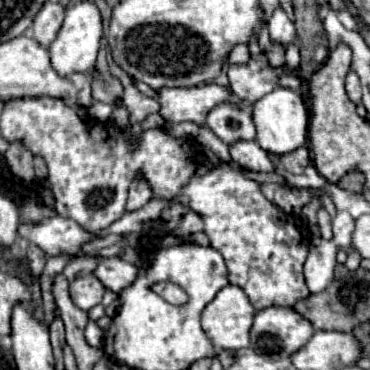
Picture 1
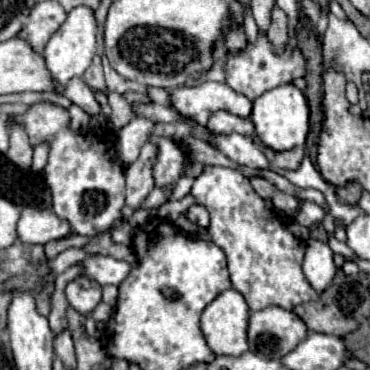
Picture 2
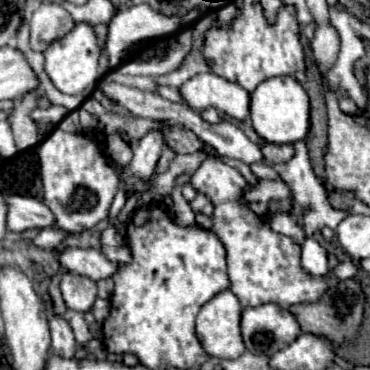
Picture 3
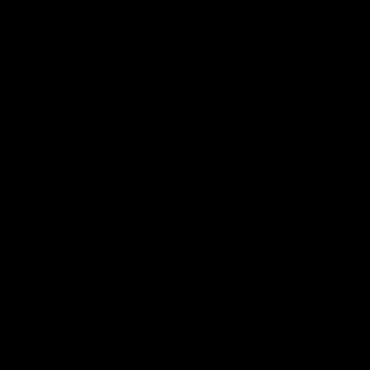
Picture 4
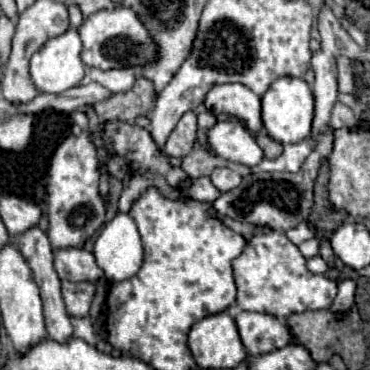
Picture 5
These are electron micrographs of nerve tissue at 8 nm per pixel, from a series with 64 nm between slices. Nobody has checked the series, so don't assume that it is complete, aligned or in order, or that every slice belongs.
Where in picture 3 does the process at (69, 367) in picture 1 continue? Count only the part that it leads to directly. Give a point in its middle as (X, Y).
(63, 340)

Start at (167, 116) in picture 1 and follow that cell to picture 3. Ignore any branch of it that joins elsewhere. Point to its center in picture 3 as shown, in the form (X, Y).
(200, 93)

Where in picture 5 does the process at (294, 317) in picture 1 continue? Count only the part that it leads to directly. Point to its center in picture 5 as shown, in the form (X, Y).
(262, 333)

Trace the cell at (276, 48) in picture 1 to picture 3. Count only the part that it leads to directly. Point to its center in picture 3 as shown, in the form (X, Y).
(271, 4)

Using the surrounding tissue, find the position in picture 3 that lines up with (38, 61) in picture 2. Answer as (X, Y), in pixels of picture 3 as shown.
(43, 67)

